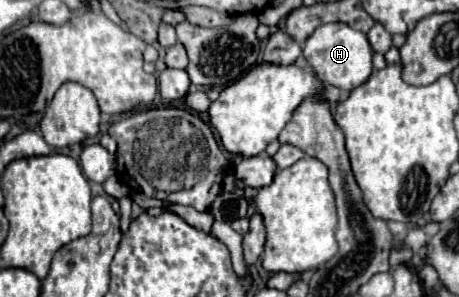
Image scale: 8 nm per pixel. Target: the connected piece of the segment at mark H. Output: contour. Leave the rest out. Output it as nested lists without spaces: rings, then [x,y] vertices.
[[[322,24],[314,30],[314,34],[304,42],[302,54],[306,62],[312,66],[314,74],[320,78],[320,82],[336,86],[340,90],[354,90],[356,86],[364,84],[368,76],[372,74],[372,48],[364,32],[354,30],[346,24]]]

